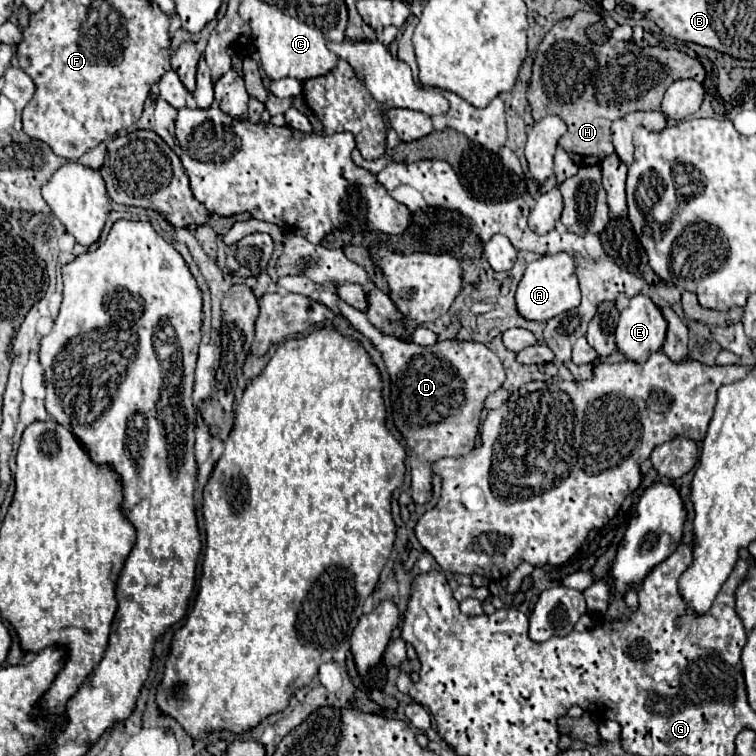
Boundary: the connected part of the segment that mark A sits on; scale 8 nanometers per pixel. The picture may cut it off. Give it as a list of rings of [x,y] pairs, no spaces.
[[[567,253],[547,255],[527,265],[515,293],[517,313],[529,321],[549,321],[551,317],[575,309],[581,301],[581,291],[577,285],[577,277],[573,273],[573,259]]]

